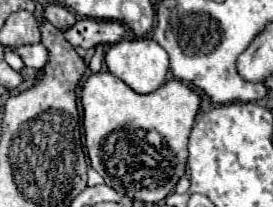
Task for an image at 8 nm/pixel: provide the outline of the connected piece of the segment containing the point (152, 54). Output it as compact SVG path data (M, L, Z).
M136 37L130 41L124 39L116 45L112 45L108 49L104 61L112 75L120 77L126 85L130 85L138 93L150 93L156 87L160 87L164 83L166 71L168 71L168 53L154 39L148 39L148 37Z

